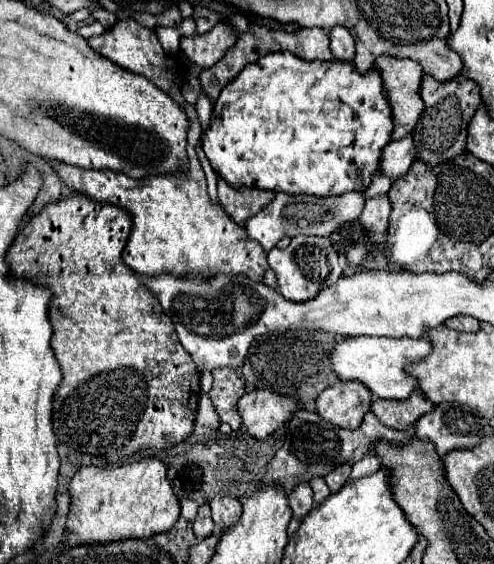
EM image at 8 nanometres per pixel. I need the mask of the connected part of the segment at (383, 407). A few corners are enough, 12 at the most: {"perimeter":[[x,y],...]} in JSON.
{"perimeter":[[414,390],[406,400],[374,400],[372,412],[408,430],[434,404]]}

